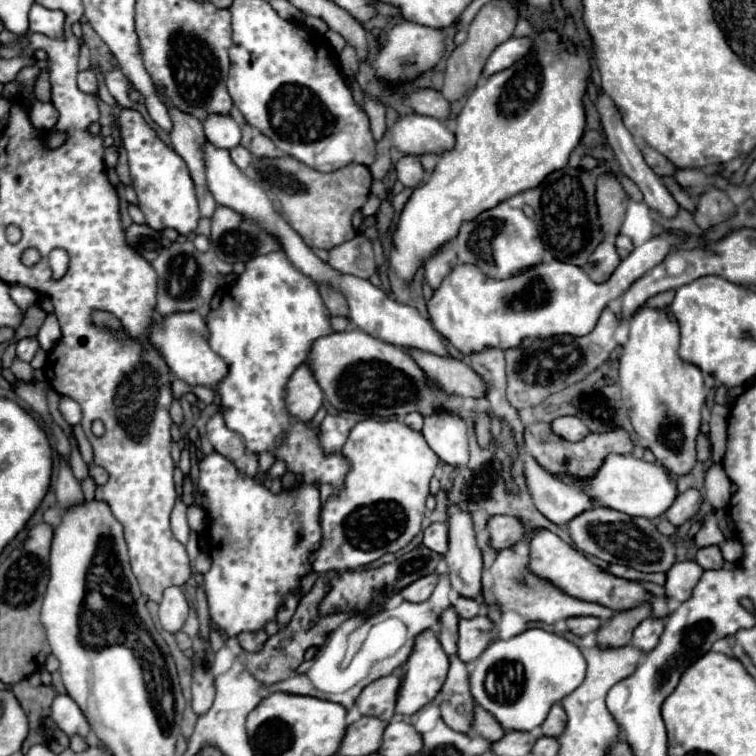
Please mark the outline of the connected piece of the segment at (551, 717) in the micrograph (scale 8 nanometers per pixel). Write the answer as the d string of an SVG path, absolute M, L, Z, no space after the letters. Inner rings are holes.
M555 703L551 707L541 729L543 729L543 735L547 735L547 737L561 737L563 735L563 731L565 731L565 709L559 703Z

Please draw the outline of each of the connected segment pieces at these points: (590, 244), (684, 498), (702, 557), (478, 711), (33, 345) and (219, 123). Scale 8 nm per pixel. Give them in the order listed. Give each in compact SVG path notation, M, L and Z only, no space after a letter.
M565 167L545 177L545 181L521 193L525 203L535 211L535 223L545 249L553 251L553 257L577 267L585 267L585 259L603 241L603 229L595 203L595 181L581 167Z
M687 489L685 493L681 493L681 495L677 495L677 499L675 499L675 503L667 509L667 519L675 525L675 527L679 527L679 525L683 525L685 521L689 521L691 517L695 517L697 513L699 513L699 507L701 507L701 493L699 493L699 489Z
M717 545L713 547L703 547L699 549L697 553L697 563L703 567L703 569L721 569L723 567L723 561L721 561L721 551Z
M475 707L475 723L473 723L473 729L485 737L487 741L495 743L499 741L503 735L505 735L505 729L497 723L497 719L493 715L489 715L489 711L485 711L483 707Z
M27 337L27 339L21 339L19 343L17 343L17 357L21 359L21 361L31 361L33 359L33 355L35 355L35 351L39 349L39 341L37 341L37 337Z
M213 115L213 119L205 119L203 127L205 127L207 141L219 149L231 151L241 141L241 129L231 117Z

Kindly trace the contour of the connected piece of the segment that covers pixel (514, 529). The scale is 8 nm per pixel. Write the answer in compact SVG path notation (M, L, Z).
M495 515L487 523L487 533L489 533L489 539L495 549L507 549L523 539L525 527L523 527L521 519L517 519L517 517Z

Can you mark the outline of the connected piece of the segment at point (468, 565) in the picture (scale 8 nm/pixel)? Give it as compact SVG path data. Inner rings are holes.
M449 505L449 551L445 561L449 563L451 587L463 597L477 597L481 593L483 557L475 539L473 517L459 505Z

